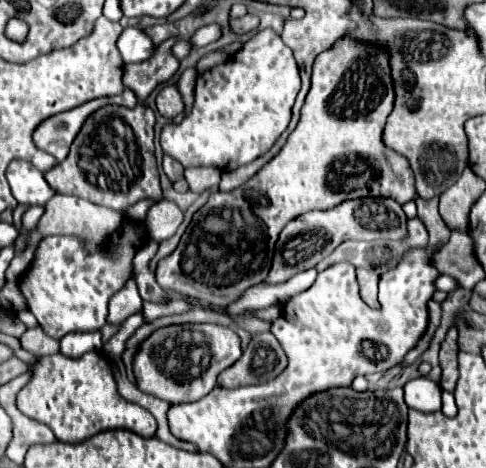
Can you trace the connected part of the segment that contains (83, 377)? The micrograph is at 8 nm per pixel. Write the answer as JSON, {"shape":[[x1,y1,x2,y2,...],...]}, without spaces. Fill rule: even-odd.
{"shape":[[88,352,76,360,62,354,40,356,30,366,30,374,28,384,16,398,18,410,28,418,46,424,62,442,84,442,110,428,126,428,140,436,154,436,156,432,154,416,118,394,110,360,102,352]]}

